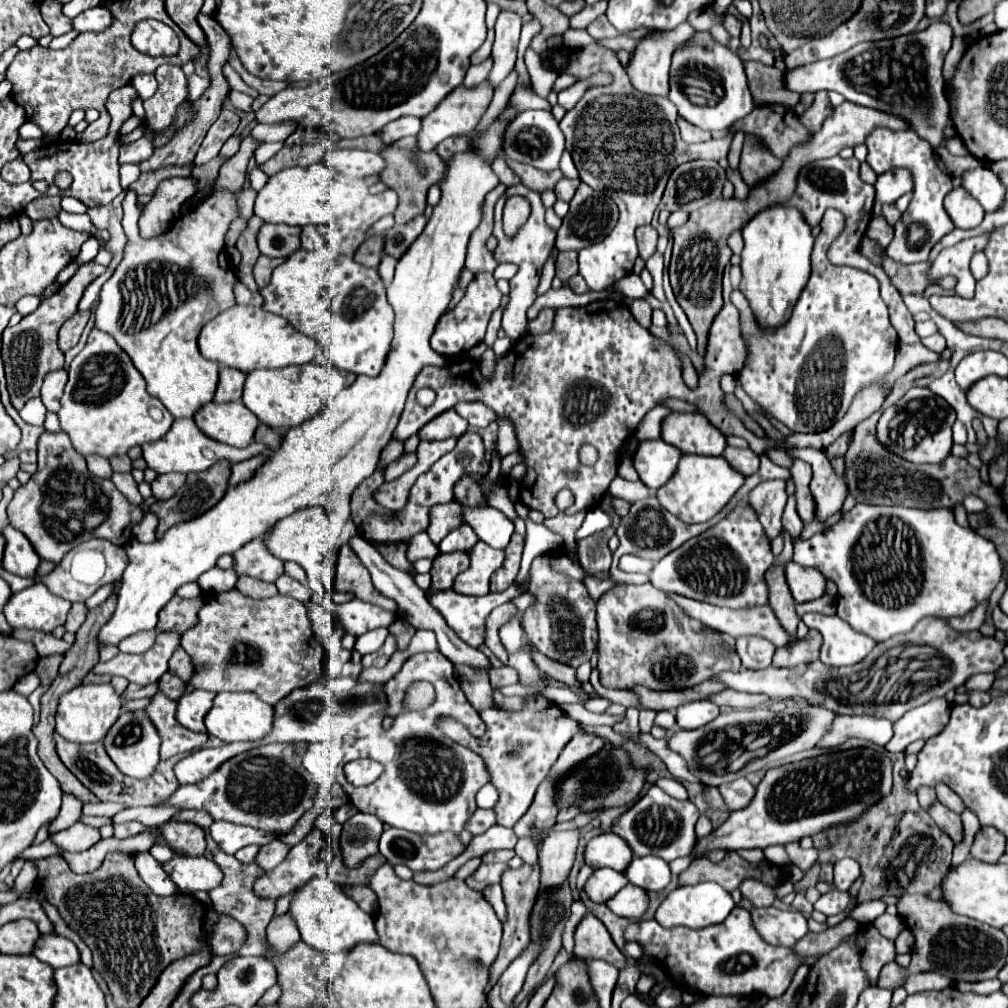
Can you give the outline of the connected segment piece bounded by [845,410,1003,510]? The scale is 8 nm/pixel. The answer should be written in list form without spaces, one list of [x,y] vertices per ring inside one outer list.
[[[877,410],[873,416],[863,420],[859,426],[855,426],[853,442],[849,444],[849,450],[845,454],[845,478],[849,484],[849,492],[857,498],[857,502],[865,504],[897,504],[897,506],[909,506],[909,508],[949,508],[953,510],[957,504],[963,504],[965,496],[973,494],[979,496],[985,504],[1003,508],[1001,494],[983,484],[979,478],[979,470],[969,466],[965,458],[947,456],[941,464],[911,464],[903,458],[897,458],[895,454],[889,454],[885,450],[873,430],[883,410]]]

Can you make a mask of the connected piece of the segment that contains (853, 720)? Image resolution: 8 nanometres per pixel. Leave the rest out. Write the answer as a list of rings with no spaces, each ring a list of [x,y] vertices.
[[[837,716],[825,736],[817,742],[817,748],[831,750],[841,746],[847,738],[863,738],[877,746],[885,746],[893,736],[893,724],[875,716]]]

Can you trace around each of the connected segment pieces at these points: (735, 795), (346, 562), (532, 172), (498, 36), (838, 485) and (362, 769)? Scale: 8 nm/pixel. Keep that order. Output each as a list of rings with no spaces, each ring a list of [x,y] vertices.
[[[737,778],[737,780],[729,782],[729,784],[721,784],[717,790],[719,790],[723,802],[727,804],[727,808],[731,812],[749,806],[753,796],[755,796],[755,788],[747,778]]]
[[[339,554],[337,562],[337,578],[334,579],[334,591],[353,592],[357,598],[365,602],[379,604],[383,610],[395,612],[397,604],[385,596],[381,596],[371,584],[369,570],[361,564],[357,554]]]
[[[507,160],[507,164],[509,164],[509,168],[521,178],[521,182],[523,182],[527,188],[531,188],[531,190],[543,192],[543,190],[547,190],[547,188],[555,188],[555,184],[563,178],[561,170],[555,170],[555,172],[545,174],[545,172],[535,170],[533,166],[521,164],[521,162],[517,162],[517,160]]]
[[[501,10],[499,18],[495,22],[495,42],[493,42],[495,66],[487,78],[493,86],[499,86],[499,82],[515,66],[519,32],[521,32],[521,16],[511,10]]]
[[[801,448],[801,450],[791,450],[789,456],[801,458],[811,464],[813,475],[810,490],[817,502],[815,520],[827,520],[831,514],[841,510],[843,500],[848,494],[848,486],[844,477],[835,474],[825,454],[815,448]]]
[[[355,760],[351,766],[345,766],[345,776],[353,786],[367,786],[371,780],[377,780],[381,774],[381,764],[373,760]]]

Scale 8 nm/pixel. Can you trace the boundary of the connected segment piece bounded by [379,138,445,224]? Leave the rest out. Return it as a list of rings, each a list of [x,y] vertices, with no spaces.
[[[401,138],[401,140],[385,146],[385,150],[381,150],[381,156],[387,162],[387,166],[379,174],[379,178],[381,178],[381,182],[385,182],[387,186],[391,186],[397,192],[399,204],[395,210],[395,222],[405,224],[411,218],[423,214],[427,190],[431,184],[437,184],[445,176],[445,162],[439,158],[437,152],[419,150],[417,138]]]

